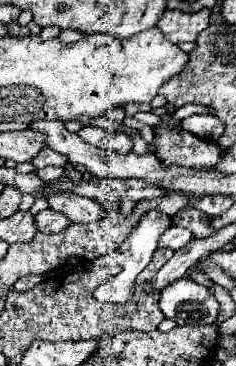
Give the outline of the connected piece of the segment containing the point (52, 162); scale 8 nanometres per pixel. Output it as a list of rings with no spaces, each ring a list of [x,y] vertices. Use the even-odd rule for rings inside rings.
[[[44,148],[44,150],[40,152],[40,156],[36,156],[36,160],[32,160],[32,164],[40,170],[40,168],[46,168],[46,166],[60,166],[60,168],[64,168],[64,166],[68,166],[70,162],[68,162],[66,156],[58,154],[58,152],[50,150],[50,148]]]

